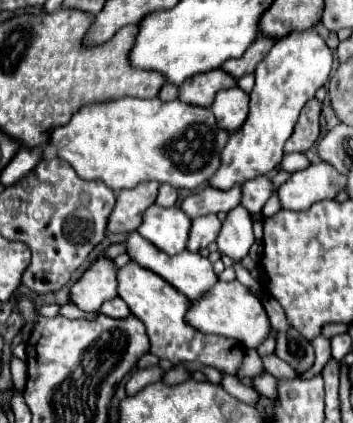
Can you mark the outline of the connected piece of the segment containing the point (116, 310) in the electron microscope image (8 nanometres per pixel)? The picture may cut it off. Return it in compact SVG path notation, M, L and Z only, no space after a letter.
M114 297L110 301L106 301L102 307L100 307L100 313L102 315L108 315L108 317L128 317L130 315L130 307L120 299L120 297Z

